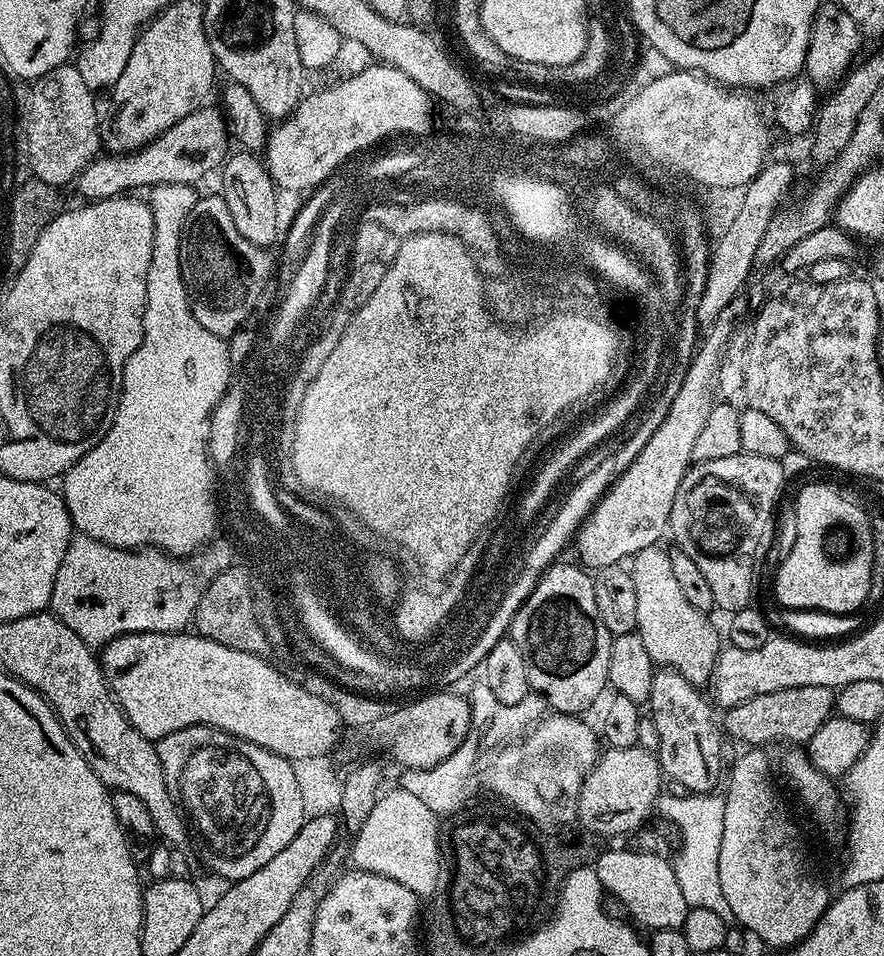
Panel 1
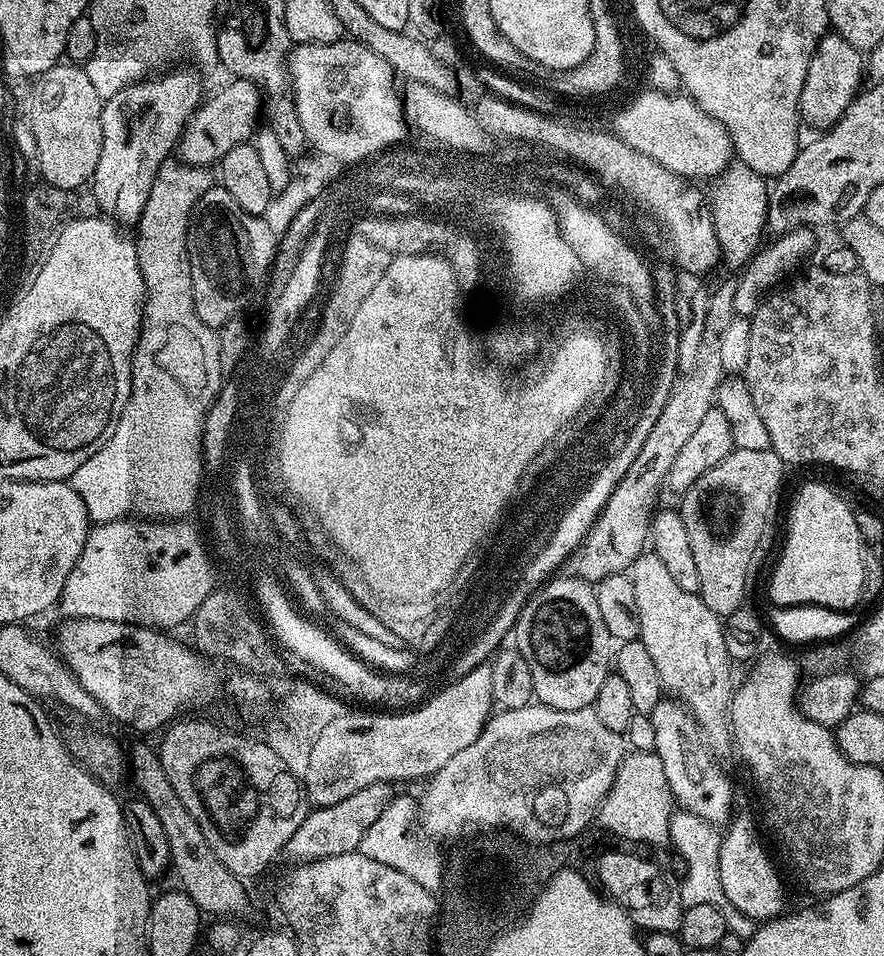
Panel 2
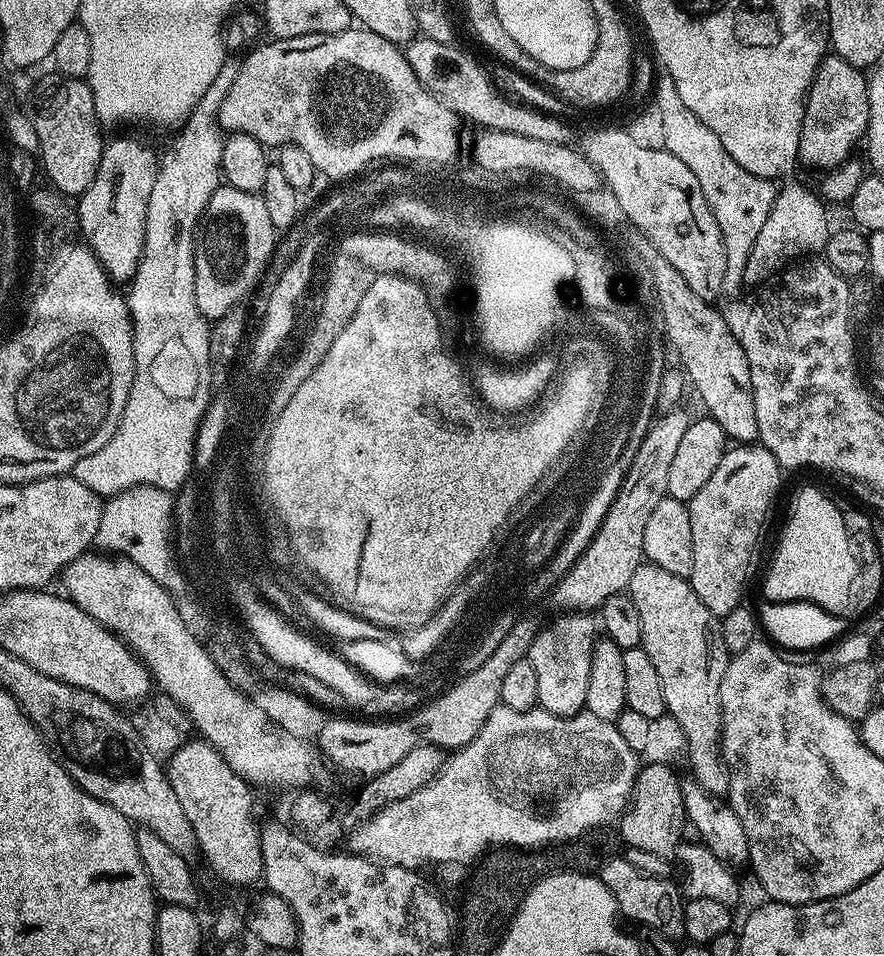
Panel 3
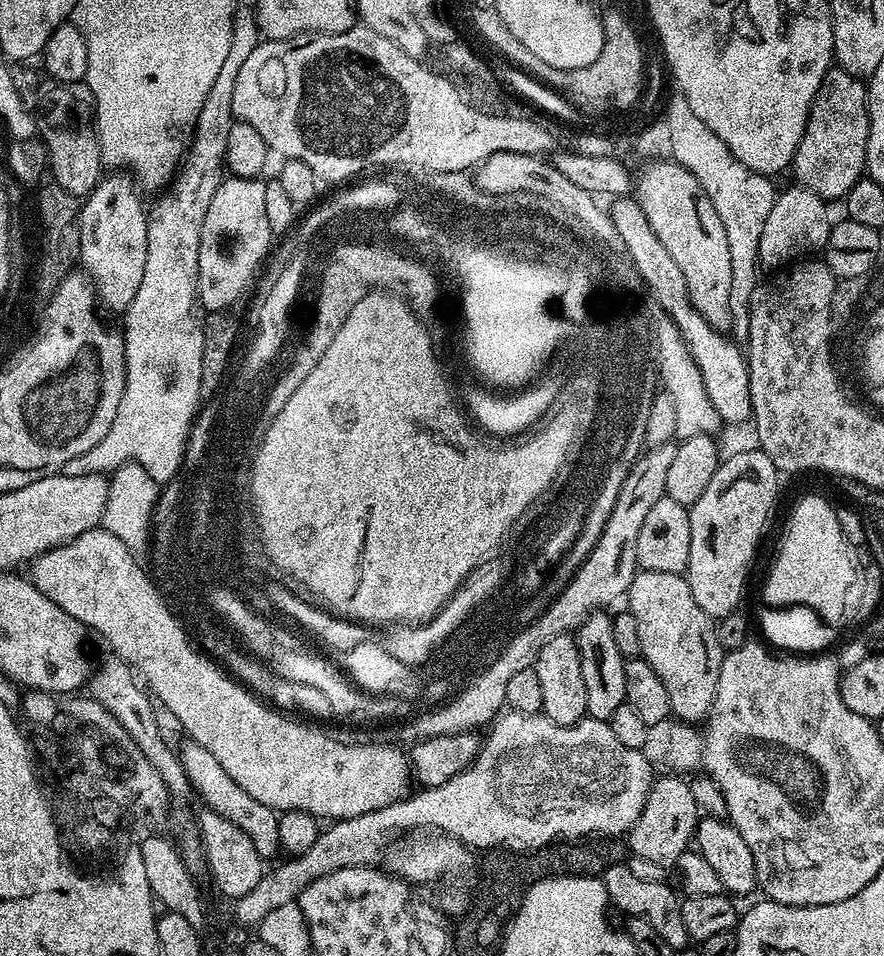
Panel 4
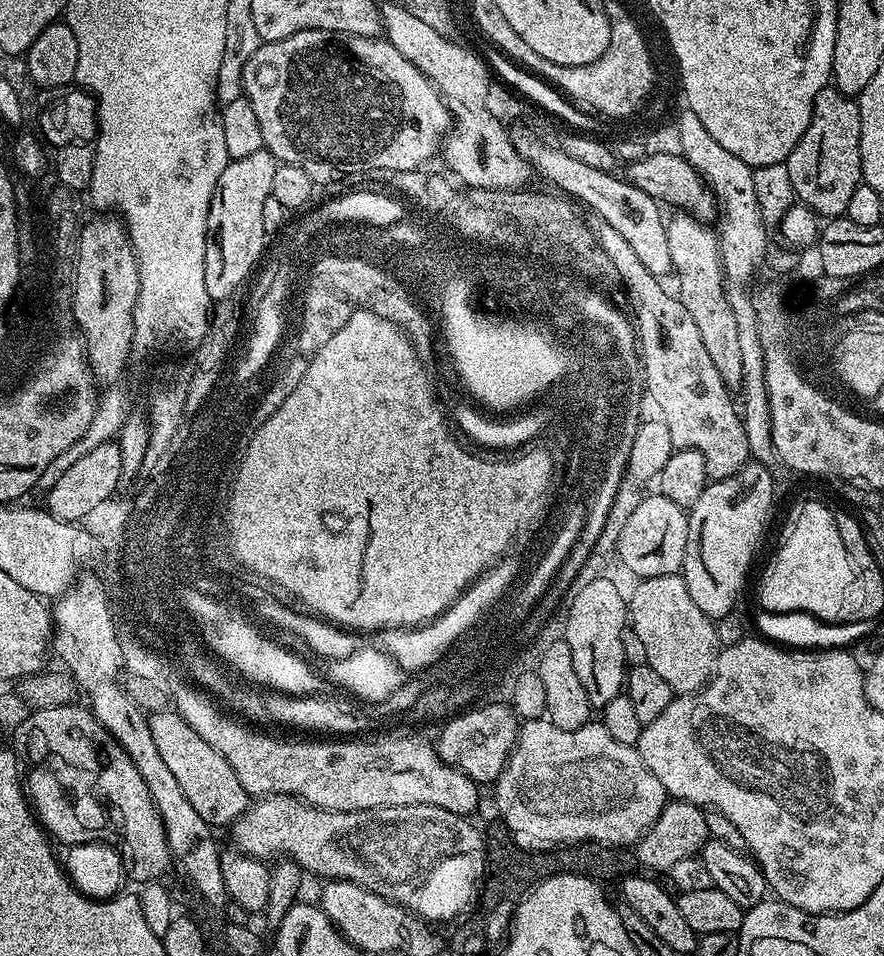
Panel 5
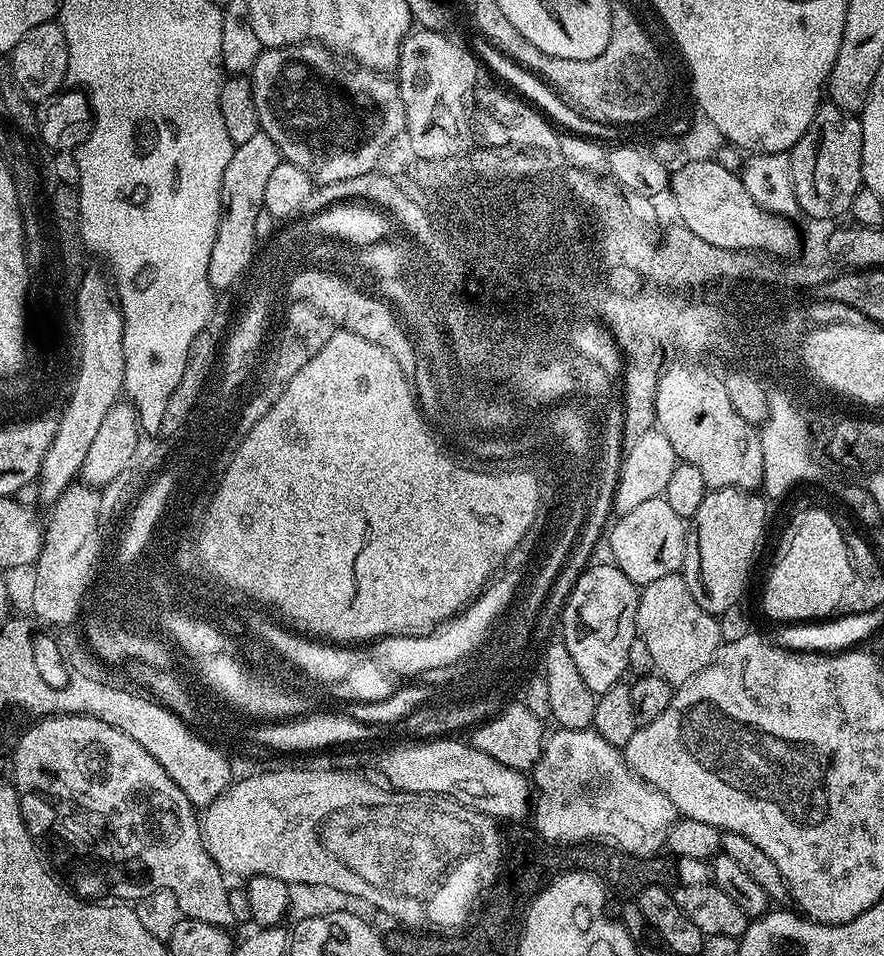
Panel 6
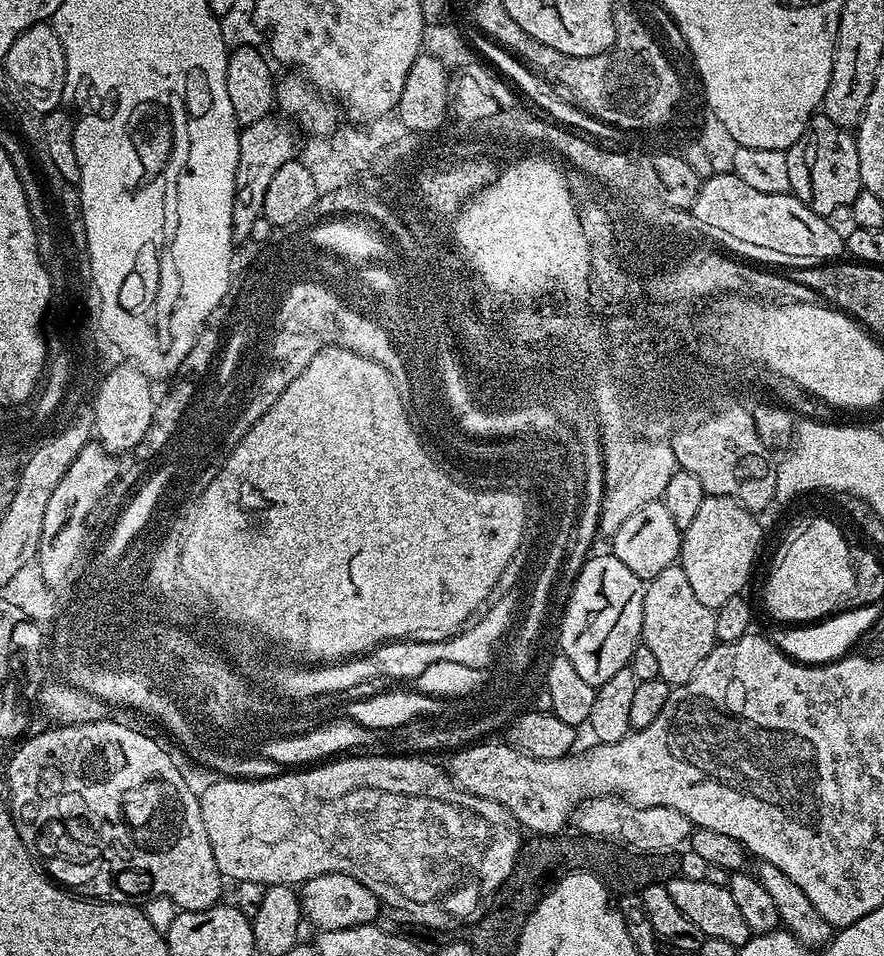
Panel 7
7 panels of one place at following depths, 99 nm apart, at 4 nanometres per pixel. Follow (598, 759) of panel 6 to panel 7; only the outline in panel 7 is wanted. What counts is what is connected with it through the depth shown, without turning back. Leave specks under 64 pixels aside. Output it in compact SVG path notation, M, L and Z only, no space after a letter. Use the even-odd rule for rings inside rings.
M593 796L580 802L574 813L575 831L585 836L593 836L599 840L612 840L645 854L668 854L680 843L691 837L694 826L686 818L686 814L678 814L678 810L670 810L662 806L640 808L618 796Z

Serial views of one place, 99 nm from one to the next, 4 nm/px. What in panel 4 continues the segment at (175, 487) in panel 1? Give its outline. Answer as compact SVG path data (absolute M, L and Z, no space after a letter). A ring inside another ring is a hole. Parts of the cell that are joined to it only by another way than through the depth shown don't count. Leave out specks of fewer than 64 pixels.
M237 7L232 20L230 50L214 78L214 86L210 86L210 94L206 94L206 102L202 102L192 142L172 183L147 209L146 270L134 302L130 302L122 316L126 382L122 402L118 402L118 414L114 414L114 426L110 426L98 446L86 450L86 454L78 454L78 458L70 458L63 475L111 474L125 462L142 465L146 474L157 482L168 482L180 471L189 432L202 404L204 330L198 316L196 320L192 313L198 308L196 275L200 231L210 198L214 198L214 190L218 190L226 176L224 151L234 122L234 81L238 79L238 70L242 70L242 62L261 43L255 11L251 7Z

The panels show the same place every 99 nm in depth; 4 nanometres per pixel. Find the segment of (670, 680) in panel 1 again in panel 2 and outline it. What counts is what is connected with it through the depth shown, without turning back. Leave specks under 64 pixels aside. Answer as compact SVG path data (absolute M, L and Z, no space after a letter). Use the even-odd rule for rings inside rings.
M665 698L650 713L654 722L654 746L666 770L672 799L683 811L696 815L715 826L724 826L732 819L732 780L720 769L721 761L708 744L703 730L688 709L678 700Z

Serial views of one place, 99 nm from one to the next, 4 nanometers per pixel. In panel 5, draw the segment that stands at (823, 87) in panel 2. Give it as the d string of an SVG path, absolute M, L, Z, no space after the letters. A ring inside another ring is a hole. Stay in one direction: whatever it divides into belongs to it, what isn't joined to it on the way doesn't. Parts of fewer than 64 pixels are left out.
M834 86L823 88L814 98L810 126L806 134L794 146L794 150L786 161L790 172L790 181L793 182L795 199L801 205L809 208L820 218L840 218L845 215L850 206L850 198L854 190L862 183L860 171L862 170L862 154L860 153L860 135L862 122L860 121L860 106L853 97L839 92Z

